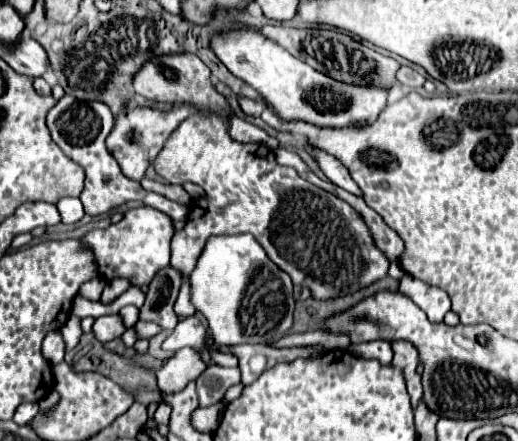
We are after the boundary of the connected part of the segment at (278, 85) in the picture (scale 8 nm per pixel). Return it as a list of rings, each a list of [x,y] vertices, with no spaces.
[[[241,28],[213,38],[213,52],[217,58],[251,88],[255,88],[273,108],[281,114],[285,122],[309,122],[313,126],[367,126],[377,120],[387,102],[387,90],[375,86],[351,86],[337,82],[317,70],[313,70],[303,60],[291,56],[279,44],[271,42],[263,34]]]

